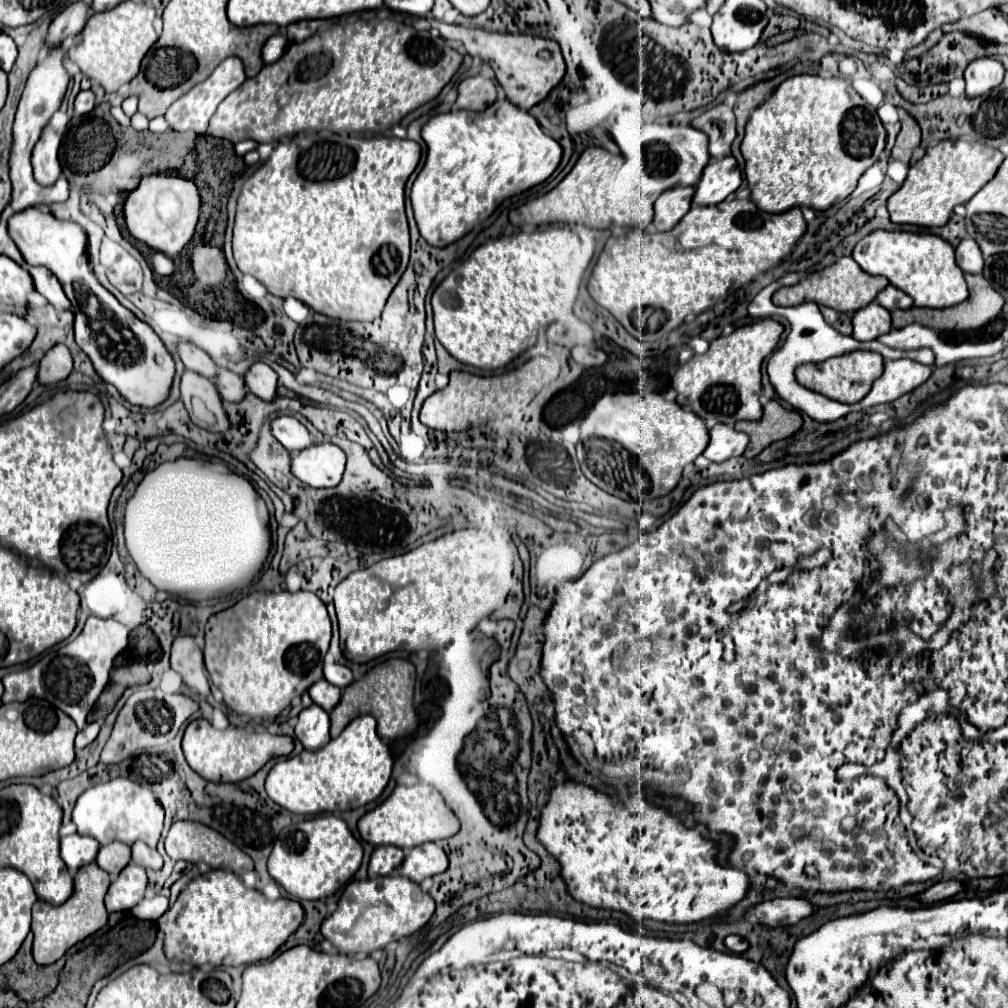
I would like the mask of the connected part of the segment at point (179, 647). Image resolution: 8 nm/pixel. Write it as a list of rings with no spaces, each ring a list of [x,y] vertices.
[[[178,636],[174,640],[170,664],[182,676],[182,680],[188,688],[196,690],[200,696],[210,694],[210,684],[206,678],[202,650],[196,646],[192,636]]]

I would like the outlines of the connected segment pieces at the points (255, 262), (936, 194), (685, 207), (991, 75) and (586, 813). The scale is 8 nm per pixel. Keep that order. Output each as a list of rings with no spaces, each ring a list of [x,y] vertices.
[[[330,130],[312,132],[304,136],[292,138],[288,144],[278,144],[272,152],[272,156],[246,180],[242,186],[240,198],[238,198],[238,210],[236,210],[236,224],[234,224],[234,260],[238,268],[244,274],[252,274],[258,278],[270,294],[278,298],[294,296],[306,306],[314,308],[320,314],[326,314],[330,318],[338,320],[374,320],[380,316],[392,288],[400,280],[402,272],[408,266],[410,256],[410,234],[408,234],[408,222],[404,214],[404,186],[414,168],[420,162],[422,148],[414,140],[402,140],[394,136],[372,136],[372,138],[358,138],[350,134],[334,134]]]
[[[938,142],[910,168],[906,182],[888,198],[888,212],[894,224],[912,224],[922,228],[944,226],[958,204],[966,204],[986,182],[990,182],[1000,168],[1004,156],[996,148],[984,144]]]
[[[676,186],[666,190],[654,204],[654,212],[656,212],[654,226],[660,232],[672,230],[690,210],[692,196],[694,196],[694,186]]]
[[[980,58],[968,64],[966,72],[966,96],[978,98],[990,90],[994,90],[1004,78],[1004,66],[992,58]]]
[[[566,780],[564,784],[558,784],[554,786],[550,792],[548,792],[548,802],[546,806],[540,810],[540,826],[538,826],[538,834],[536,834],[538,842],[546,848],[546,852],[550,856],[554,856],[558,862],[560,862],[560,876],[566,884],[566,890],[568,894],[580,902],[580,904],[586,904],[586,906],[592,906],[592,908],[604,908],[604,910],[618,910],[618,912],[624,912],[628,916],[632,916],[636,922],[644,922],[644,920],[658,920],[658,922],[668,922],[668,924],[694,924],[694,922],[700,922],[700,920],[708,920],[708,918],[722,918],[726,916],[744,896],[746,892],[750,890],[750,878],[744,870],[740,868],[730,868],[730,866],[720,866],[716,856],[720,852],[720,846],[706,838],[700,830],[696,828],[686,828],[684,824],[680,824],[680,820],[676,816],[668,816],[668,810],[666,808],[660,808],[660,806],[654,806],[654,804],[648,804],[646,798],[640,794],[640,792],[632,792],[630,800],[628,802],[620,802],[620,800],[610,800],[610,796],[598,792],[596,788],[592,786],[586,786],[586,784],[580,784],[576,780]]]

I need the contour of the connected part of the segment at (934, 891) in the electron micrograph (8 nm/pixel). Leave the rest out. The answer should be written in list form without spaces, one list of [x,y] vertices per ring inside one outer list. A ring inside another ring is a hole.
[[[942,880],[942,882],[930,886],[926,892],[918,894],[918,898],[920,898],[924,904],[934,904],[934,902],[942,902],[942,900],[952,898],[952,896],[958,894],[962,888],[964,888],[964,884],[958,882],[958,880]]]

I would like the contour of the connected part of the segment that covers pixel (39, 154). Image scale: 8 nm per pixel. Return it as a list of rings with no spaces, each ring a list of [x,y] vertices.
[[[44,128],[40,140],[34,146],[34,180],[40,180],[42,186],[52,186],[63,172],[63,164],[59,161],[59,156],[62,156],[62,141],[62,135],[56,134],[52,128]]]

